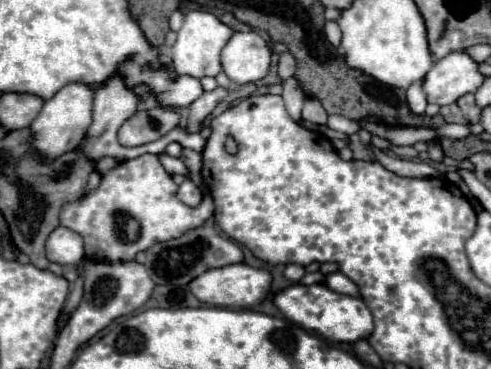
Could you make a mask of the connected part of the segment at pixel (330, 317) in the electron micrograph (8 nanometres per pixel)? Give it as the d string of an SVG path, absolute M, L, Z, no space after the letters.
M324 283L316 285L290 285L274 295L274 305L294 323L302 325L304 329L316 331L318 335L338 341L338 343L354 343L358 339L364 339L372 331L372 313L366 307L366 303L360 297L348 297L340 295L332 289L328 289Z

